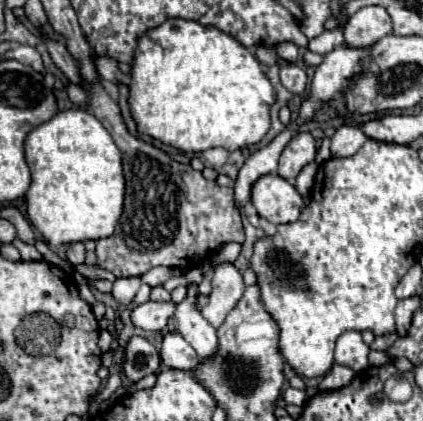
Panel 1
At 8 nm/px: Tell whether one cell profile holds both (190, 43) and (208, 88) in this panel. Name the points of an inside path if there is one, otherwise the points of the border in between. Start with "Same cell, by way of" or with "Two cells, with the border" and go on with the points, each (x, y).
Same cell, by way of (204, 63)

